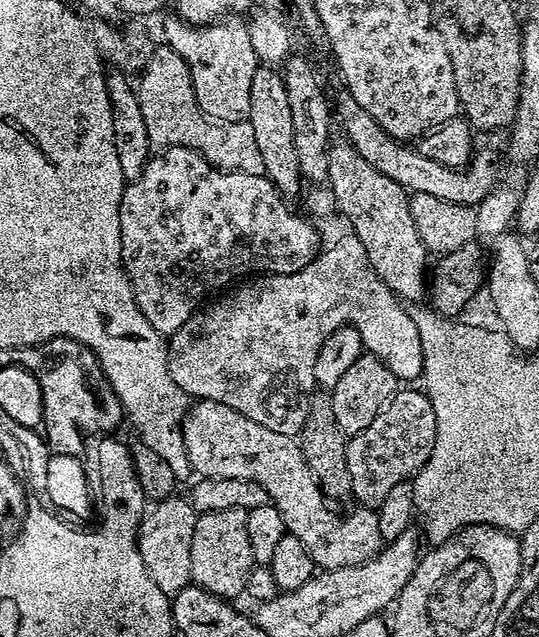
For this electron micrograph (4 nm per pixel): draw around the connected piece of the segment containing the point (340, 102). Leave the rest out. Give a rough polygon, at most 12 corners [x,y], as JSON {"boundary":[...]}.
{"boundary":[[354,94],[334,96],[343,139],[404,191],[477,206],[501,179],[477,151],[442,166],[386,134]]}

